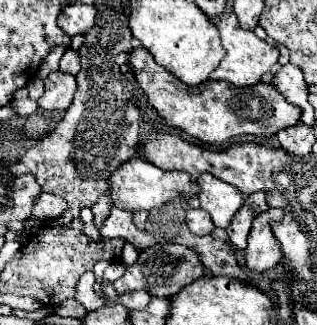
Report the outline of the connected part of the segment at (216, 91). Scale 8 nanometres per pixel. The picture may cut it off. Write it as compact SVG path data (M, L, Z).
M135 47L129 51L127 63L145 91L147 101L157 113L177 129L183 129L187 135L209 141L209 143L225 143L237 135L257 135L257 137L271 137L277 131L297 125L301 117L301 109L287 103L285 97L269 83L255 83L251 87L237 89L225 81L209 81L199 83L195 87L181 83L173 73L165 71L161 65L155 63L151 53L143 47Z

